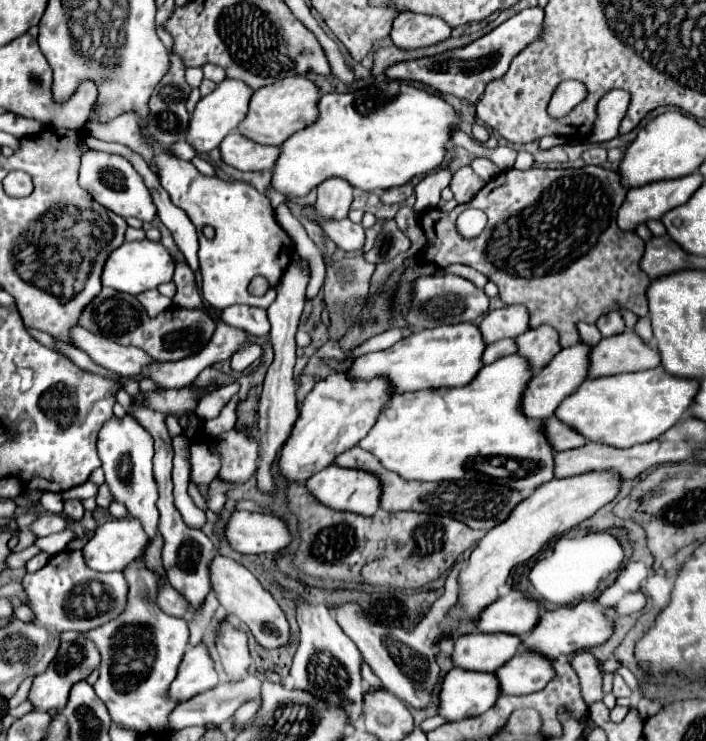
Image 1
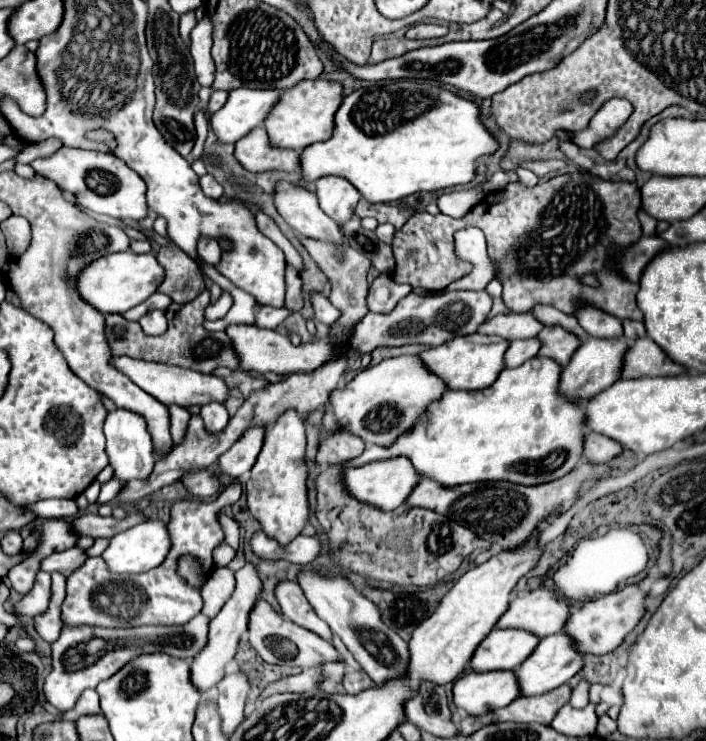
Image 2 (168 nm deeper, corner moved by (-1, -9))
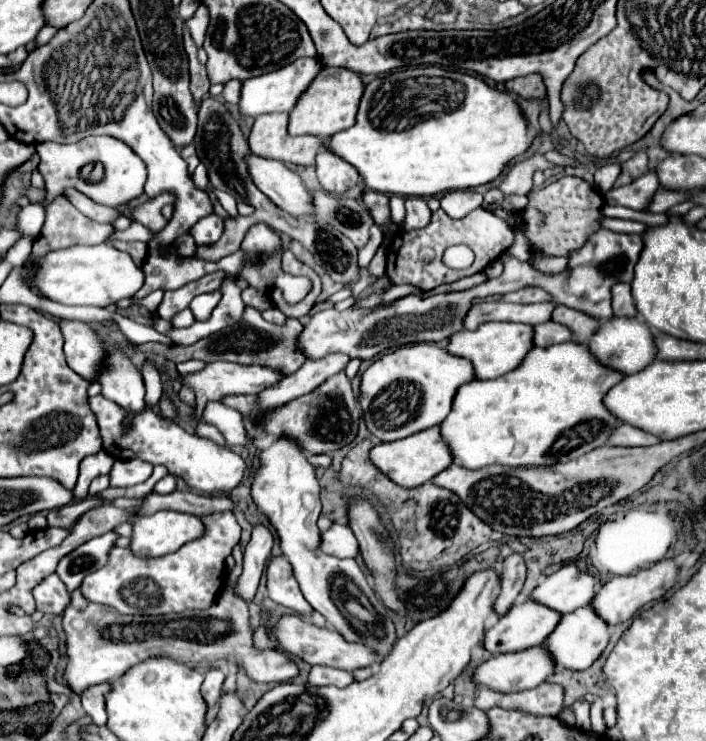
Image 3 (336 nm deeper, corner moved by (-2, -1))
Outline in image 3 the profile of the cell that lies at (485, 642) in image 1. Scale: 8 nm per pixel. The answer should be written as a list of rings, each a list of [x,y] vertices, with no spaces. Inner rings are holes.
[[[524,600],[524,602],[516,602],[504,616],[500,616],[500,620],[494,624],[494,628],[490,628],[484,636],[484,648],[490,654],[508,654],[508,652],[520,652],[520,650],[528,650],[534,646],[540,646],[548,634],[554,630],[554,626],[558,624],[560,614],[554,614],[554,610]]]

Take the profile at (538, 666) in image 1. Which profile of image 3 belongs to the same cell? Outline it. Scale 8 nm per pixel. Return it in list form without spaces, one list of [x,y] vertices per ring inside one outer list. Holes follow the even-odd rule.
[[[584,606],[584,608],[578,608],[576,612],[562,616],[542,646],[546,646],[546,650],[554,658],[556,666],[566,668],[566,670],[586,670],[606,648],[608,636],[610,636],[610,632],[608,632],[606,622],[602,622],[590,610],[590,606]]]

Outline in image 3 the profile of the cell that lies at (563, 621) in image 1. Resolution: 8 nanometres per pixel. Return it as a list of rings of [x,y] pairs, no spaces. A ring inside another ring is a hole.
[[[660,560],[656,564],[652,564],[650,568],[640,570],[634,576],[616,576],[610,578],[604,586],[598,588],[598,592],[594,594],[590,608],[608,624],[608,626],[618,626],[628,622],[636,610],[640,610],[644,604],[652,602],[652,600],[660,600],[676,582],[676,574],[678,574],[678,566],[672,560]]]

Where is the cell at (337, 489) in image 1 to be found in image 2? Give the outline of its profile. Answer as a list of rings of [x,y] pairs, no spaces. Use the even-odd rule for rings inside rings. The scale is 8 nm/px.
[[[405,456],[369,462],[361,468],[347,468],[347,470],[343,470],[343,474],[345,474],[343,480],[345,480],[349,494],[353,494],[357,500],[369,502],[381,510],[395,510],[401,504],[405,504],[405,498],[409,498],[409,494],[413,492],[413,486],[417,486],[417,482],[421,480],[421,474],[417,474],[417,470],[413,470],[413,464]]]

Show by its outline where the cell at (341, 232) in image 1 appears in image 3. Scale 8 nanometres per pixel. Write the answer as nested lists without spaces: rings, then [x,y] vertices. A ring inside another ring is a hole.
[[[248,156],[248,170],[254,184],[284,212],[294,218],[312,216],[316,212],[312,204],[312,194],[302,182],[302,178],[288,170],[284,162],[266,160],[260,156]]]

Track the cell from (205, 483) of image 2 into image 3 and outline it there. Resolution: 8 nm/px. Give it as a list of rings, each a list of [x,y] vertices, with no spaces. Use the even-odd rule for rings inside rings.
[[[94,396],[94,398],[90,398],[90,408],[98,418],[100,436],[104,440],[104,450],[114,458],[120,458],[120,460],[140,458],[154,466],[162,464],[168,468],[170,474],[182,478],[190,488],[194,488],[196,492],[202,492],[202,494],[216,494],[216,492],[226,494],[232,488],[236,488],[240,484],[240,480],[244,478],[246,464],[240,458],[240,454],[226,450],[224,446],[220,446],[208,438],[188,434],[178,424],[158,418],[148,408],[132,420],[128,434],[122,434],[122,428],[120,428],[122,420],[124,420],[124,410],[120,406],[114,406],[114,402],[106,400],[104,396]]]

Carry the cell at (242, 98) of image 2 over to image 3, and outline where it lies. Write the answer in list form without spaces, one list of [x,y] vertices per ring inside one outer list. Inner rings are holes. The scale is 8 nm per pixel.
[[[298,58],[298,62],[292,62],[290,66],[284,66],[282,70],[244,80],[242,92],[240,92],[240,102],[238,102],[240,116],[256,118],[260,114],[270,114],[270,112],[290,112],[294,108],[294,102],[300,98],[302,90],[306,90],[306,86],[320,72],[320,68],[322,68],[320,60]]]

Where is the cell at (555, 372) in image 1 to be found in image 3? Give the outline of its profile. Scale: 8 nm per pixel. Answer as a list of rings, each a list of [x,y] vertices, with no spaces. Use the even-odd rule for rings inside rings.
[[[610,318],[600,324],[602,326],[588,340],[588,350],[602,366],[628,376],[642,370],[654,360],[654,334],[644,322],[640,322],[638,318]]]

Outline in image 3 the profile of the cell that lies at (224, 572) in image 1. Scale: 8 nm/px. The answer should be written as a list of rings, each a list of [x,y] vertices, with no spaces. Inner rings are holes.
[[[284,614],[270,630],[272,638],[278,642],[278,648],[288,654],[288,656],[296,656],[302,658],[308,664],[326,664],[332,668],[340,668],[340,670],[356,670],[356,668],[364,668],[370,666],[372,662],[378,662],[378,656],[362,644],[352,644],[346,642],[336,630],[330,628],[318,628],[308,620],[302,620],[296,614]]]

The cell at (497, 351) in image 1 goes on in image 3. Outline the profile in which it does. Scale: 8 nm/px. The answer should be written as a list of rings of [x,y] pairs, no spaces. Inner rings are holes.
[[[548,320],[544,324],[534,326],[534,338],[532,338],[534,346],[550,346],[550,344],[560,344],[568,340],[570,340],[570,330],[566,330],[562,324]]]

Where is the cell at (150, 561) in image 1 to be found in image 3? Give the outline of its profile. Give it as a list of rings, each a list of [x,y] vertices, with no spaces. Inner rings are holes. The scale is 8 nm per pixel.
[[[212,512],[206,516],[200,516],[204,524],[204,536],[186,542],[180,550],[174,554],[162,556],[162,558],[134,558],[130,550],[126,548],[114,548],[108,554],[108,564],[100,570],[88,574],[80,586],[82,596],[90,602],[104,604],[120,614],[170,614],[170,612],[184,612],[184,610],[204,610],[206,606],[212,606],[212,602],[218,598],[218,594],[224,590],[226,582],[226,564],[224,560],[230,556],[232,548],[240,540],[240,526],[236,522],[234,512]]]

